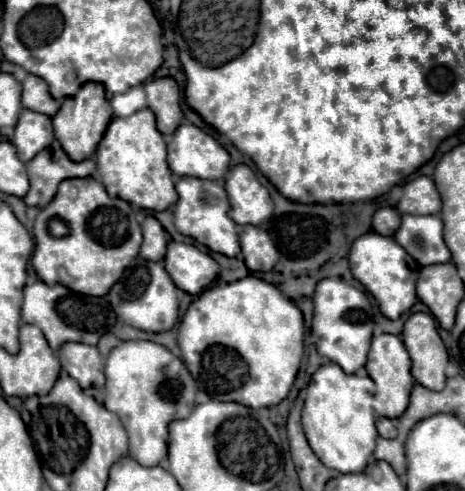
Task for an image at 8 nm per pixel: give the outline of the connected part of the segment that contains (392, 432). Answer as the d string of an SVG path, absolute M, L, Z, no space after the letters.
M377 418L375 426L379 430L379 436L383 436L383 438L395 438L397 436L397 430L389 418Z

